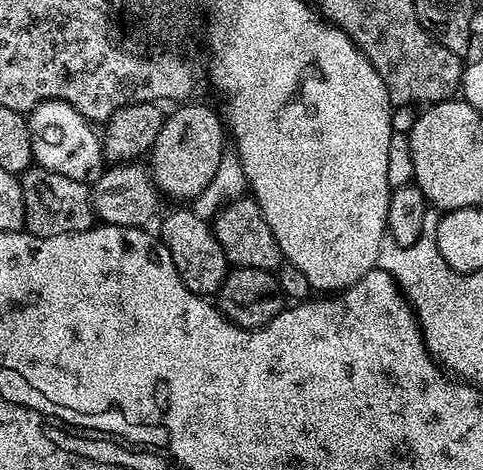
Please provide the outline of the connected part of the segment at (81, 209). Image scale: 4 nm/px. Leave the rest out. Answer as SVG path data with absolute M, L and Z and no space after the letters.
M37 166L27 168L21 173L20 179L24 194L25 231L34 236L52 238L95 227L96 217L90 197L91 185L76 182L76 178L64 178L64 174L52 174L52 170Z

